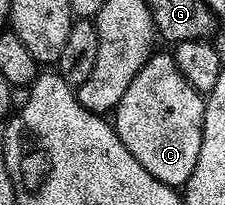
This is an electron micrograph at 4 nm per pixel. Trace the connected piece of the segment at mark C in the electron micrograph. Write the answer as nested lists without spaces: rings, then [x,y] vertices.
[[[153,54],[140,70],[137,76],[130,82],[126,94],[122,95],[114,109],[114,127],[118,138],[122,138],[122,146],[138,158],[138,162],[158,182],[168,184],[179,189],[190,178],[194,166],[198,162],[198,150],[202,150],[202,134],[204,133],[204,102],[205,97],[178,70],[174,58],[170,54]]]

